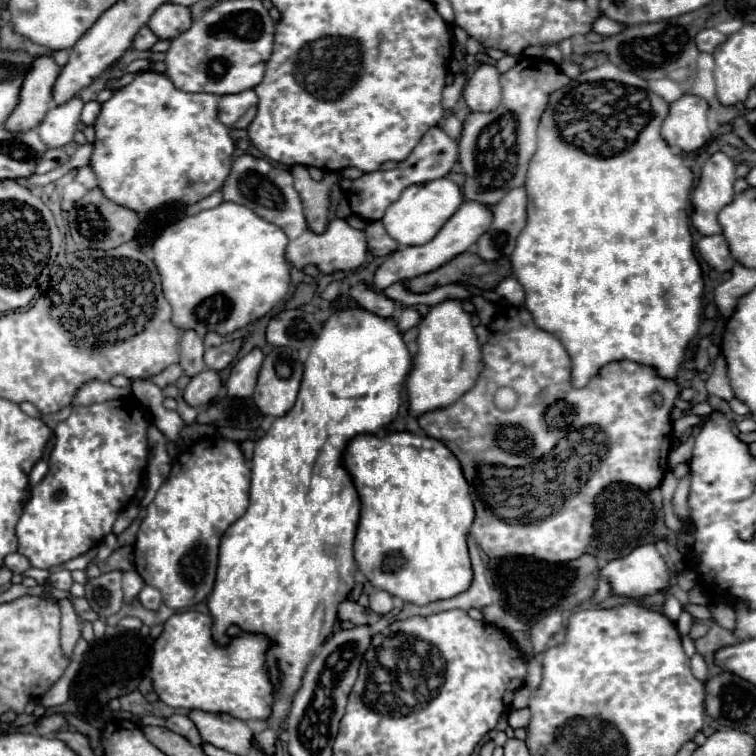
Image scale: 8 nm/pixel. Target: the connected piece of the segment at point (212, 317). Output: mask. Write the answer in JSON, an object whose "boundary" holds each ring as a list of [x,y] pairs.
{"boundary":[[[223,201],[213,209],[205,209],[167,227],[153,243],[153,259],[161,275],[163,293],[173,309],[173,325],[183,331],[193,329],[201,337],[209,331],[227,335],[267,315],[289,291],[291,265],[285,259],[285,247],[287,235],[277,225],[263,221],[245,205],[231,201]]]}

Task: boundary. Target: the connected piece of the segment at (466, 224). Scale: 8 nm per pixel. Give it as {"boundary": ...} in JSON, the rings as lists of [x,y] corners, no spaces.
{"boundary":[[[465,201],[459,207],[459,213],[455,213],[455,217],[451,217],[451,221],[447,221],[447,225],[443,225],[443,229],[427,245],[401,247],[393,255],[389,255],[389,259],[375,273],[373,281],[375,289],[387,289],[395,281],[413,279],[417,275],[439,269],[453,257],[469,251],[477,243],[477,239],[487,231],[487,225],[491,225],[491,221],[493,221],[493,209],[487,209],[487,205],[479,205],[479,201]]]}

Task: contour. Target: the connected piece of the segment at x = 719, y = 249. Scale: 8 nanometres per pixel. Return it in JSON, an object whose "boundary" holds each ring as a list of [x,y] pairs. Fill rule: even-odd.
{"boundary":[[[723,235],[701,237],[697,243],[697,251],[717,271],[729,271],[735,265],[735,259],[731,257],[729,245]]]}

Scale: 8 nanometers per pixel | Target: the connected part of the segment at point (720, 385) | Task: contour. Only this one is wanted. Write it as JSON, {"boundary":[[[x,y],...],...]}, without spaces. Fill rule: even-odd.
{"boundary":[[[719,357],[713,365],[715,365],[713,373],[707,379],[707,391],[709,391],[709,395],[715,395],[715,397],[725,399],[725,401],[733,399],[733,393],[731,393],[731,387],[729,387],[729,379],[727,379],[725,359]]]}

